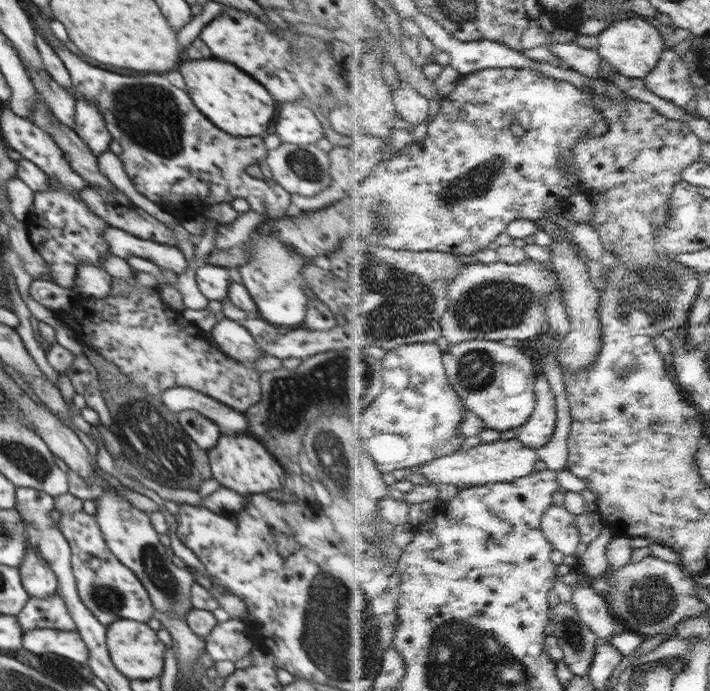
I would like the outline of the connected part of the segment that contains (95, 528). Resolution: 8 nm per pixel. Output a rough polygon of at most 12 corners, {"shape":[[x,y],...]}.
{"shape":[[62,513],[80,600],[103,625],[156,616],[95,515]]}

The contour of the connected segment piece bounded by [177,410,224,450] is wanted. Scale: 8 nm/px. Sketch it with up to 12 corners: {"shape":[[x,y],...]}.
{"shape":[[195,410],[177,417],[184,433],[204,450],[224,434]]}

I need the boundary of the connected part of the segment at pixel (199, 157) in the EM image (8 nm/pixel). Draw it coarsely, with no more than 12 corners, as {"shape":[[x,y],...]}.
{"shape":[[32,21],[76,97],[95,102],[133,185],[187,223],[245,198],[293,207],[254,178],[260,136],[218,130],[162,76],[88,66]]}

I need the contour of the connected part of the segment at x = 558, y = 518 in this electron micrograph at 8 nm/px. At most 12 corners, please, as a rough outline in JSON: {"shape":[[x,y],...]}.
{"shape":[[564,505],[546,514],[554,548],[577,556],[582,541],[577,516]]}

